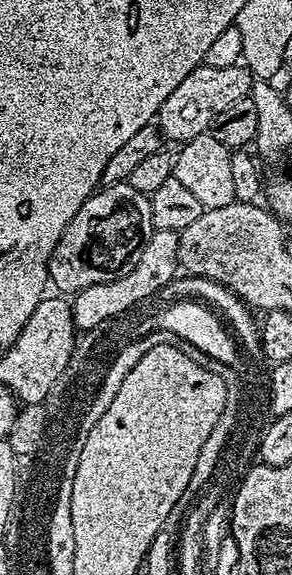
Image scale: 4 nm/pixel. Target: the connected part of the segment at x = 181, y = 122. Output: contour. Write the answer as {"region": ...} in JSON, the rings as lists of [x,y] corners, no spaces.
{"region":[[[206,65],[193,69],[169,97],[165,97],[165,105],[161,105],[157,116],[157,126],[164,140],[175,142],[175,145],[182,145],[193,137],[204,134],[210,128],[213,117],[217,113],[229,109],[237,101],[248,98],[251,93],[253,76],[246,67],[236,65],[217,69]]]}

